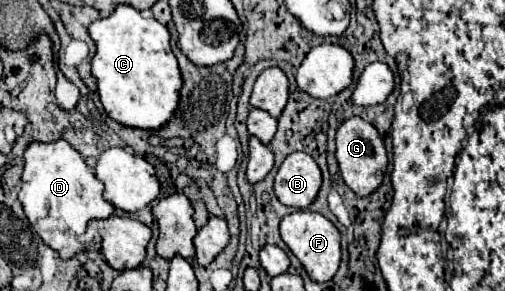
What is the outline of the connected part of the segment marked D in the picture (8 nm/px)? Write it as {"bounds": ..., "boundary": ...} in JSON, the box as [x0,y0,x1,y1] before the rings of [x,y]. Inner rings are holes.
{"bounds":[18,138,114,260],"boundary":[[[60,138],[54,142],[32,142],[24,152],[24,160],[26,160],[26,166],[22,172],[22,190],[18,194],[18,198],[24,206],[24,212],[32,224],[32,228],[36,230],[36,234],[44,240],[44,244],[54,248],[62,260],[68,260],[84,250],[84,244],[80,244],[76,238],[78,238],[78,234],[84,234],[86,224],[92,218],[112,216],[114,206],[102,196],[104,184],[96,178],[94,170],[84,162],[80,152],[72,144],[68,144],[66,140]]]}

